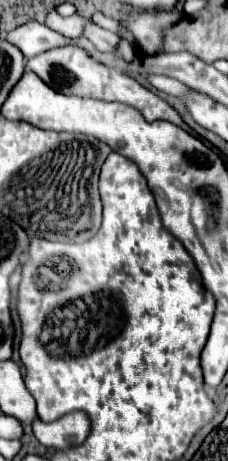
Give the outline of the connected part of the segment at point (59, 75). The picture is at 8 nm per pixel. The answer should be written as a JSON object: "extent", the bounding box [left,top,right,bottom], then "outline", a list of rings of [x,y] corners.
{"extent":[27,47,193,133],"outline":[[[59,47],[59,49],[51,49],[45,51],[37,57],[31,57],[27,61],[27,67],[37,73],[51,89],[63,93],[63,95],[75,95],[75,97],[89,97],[89,99],[99,99],[99,101],[119,101],[125,105],[135,107],[137,111],[141,111],[141,115],[147,121],[155,121],[155,119],[165,119],[171,121],[175,125],[179,125],[181,129],[193,133],[193,129],[181,119],[181,115],[161,97],[157,97],[155,93],[151,93],[149,89],[145,89],[143,85],[139,85],[133,77],[129,77],[127,73],[115,71],[111,67],[105,67],[97,61],[93,61],[83,49],[79,47]]]}

